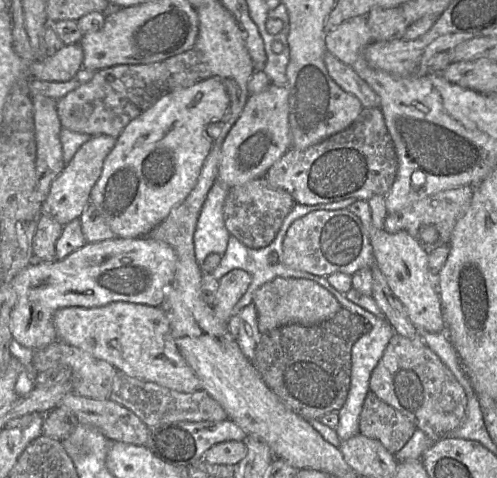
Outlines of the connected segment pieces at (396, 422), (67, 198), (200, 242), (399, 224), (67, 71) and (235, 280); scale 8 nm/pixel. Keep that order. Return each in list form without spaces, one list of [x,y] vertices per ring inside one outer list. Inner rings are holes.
[[[369,391],[359,416],[359,434],[378,440],[395,455],[408,442],[416,425],[401,412]]]
[[[106,134],[92,136],[75,153],[72,160],[64,167],[50,187],[49,194],[43,203],[43,211],[50,214],[62,226],[75,218],[80,218],[85,206],[90,201],[90,193],[98,181],[104,160],[115,146],[117,139]]]
[[[218,179],[210,188],[194,232],[194,254],[201,267],[211,253],[225,253],[230,233],[223,217],[223,206],[230,188]]]
[[[466,185],[455,189],[441,191],[417,200],[397,212],[387,214],[384,223],[384,229],[389,233],[406,231],[428,253],[440,246],[449,245],[452,231],[457,221],[465,214],[465,212],[470,207],[476,188],[477,185]],[[429,225],[435,226],[439,232],[437,241],[433,243],[425,242],[420,237],[421,227]]]
[[[79,42],[64,45],[54,54],[30,64],[32,79],[66,82],[82,67],[83,49]]]
[[[233,269],[219,279],[219,287],[212,308],[221,321],[228,322],[234,314],[234,306],[245,294],[251,281],[251,274],[243,269]]]

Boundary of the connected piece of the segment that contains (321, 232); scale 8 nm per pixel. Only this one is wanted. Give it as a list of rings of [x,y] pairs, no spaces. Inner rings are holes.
[[[345,209],[315,210],[295,220],[283,241],[282,263],[295,270],[327,277],[333,273],[350,276],[374,265],[373,248],[360,218]]]

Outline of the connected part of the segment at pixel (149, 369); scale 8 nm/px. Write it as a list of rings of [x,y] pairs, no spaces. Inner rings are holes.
[[[115,301],[100,307],[64,307],[54,312],[52,322],[58,341],[105,360],[128,376],[178,392],[201,389],[197,376],[179,352],[169,320],[159,306]]]

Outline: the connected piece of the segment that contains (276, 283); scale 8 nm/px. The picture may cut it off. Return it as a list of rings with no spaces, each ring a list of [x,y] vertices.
[[[277,277],[266,282],[254,292],[253,303],[257,310],[257,322],[261,334],[291,323],[304,326],[317,325],[342,308],[335,296],[327,289],[303,278]]]

